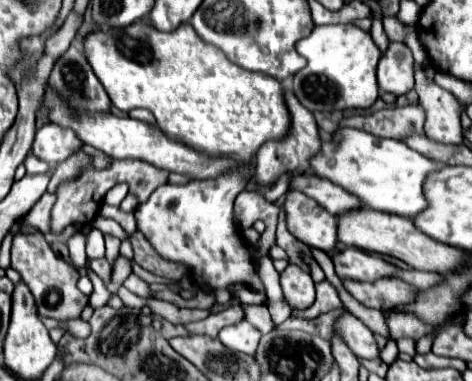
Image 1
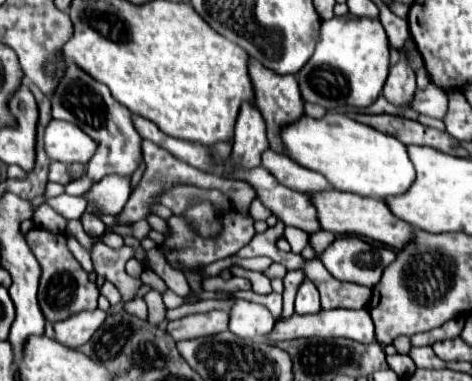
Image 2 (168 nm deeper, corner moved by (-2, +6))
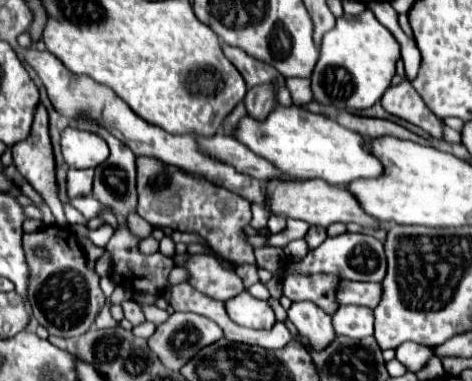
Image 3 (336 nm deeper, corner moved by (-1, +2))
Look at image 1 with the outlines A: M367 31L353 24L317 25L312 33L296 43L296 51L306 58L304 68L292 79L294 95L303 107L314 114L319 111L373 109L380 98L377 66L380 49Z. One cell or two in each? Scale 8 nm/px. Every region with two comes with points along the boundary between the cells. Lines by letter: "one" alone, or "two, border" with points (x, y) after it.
A: one

